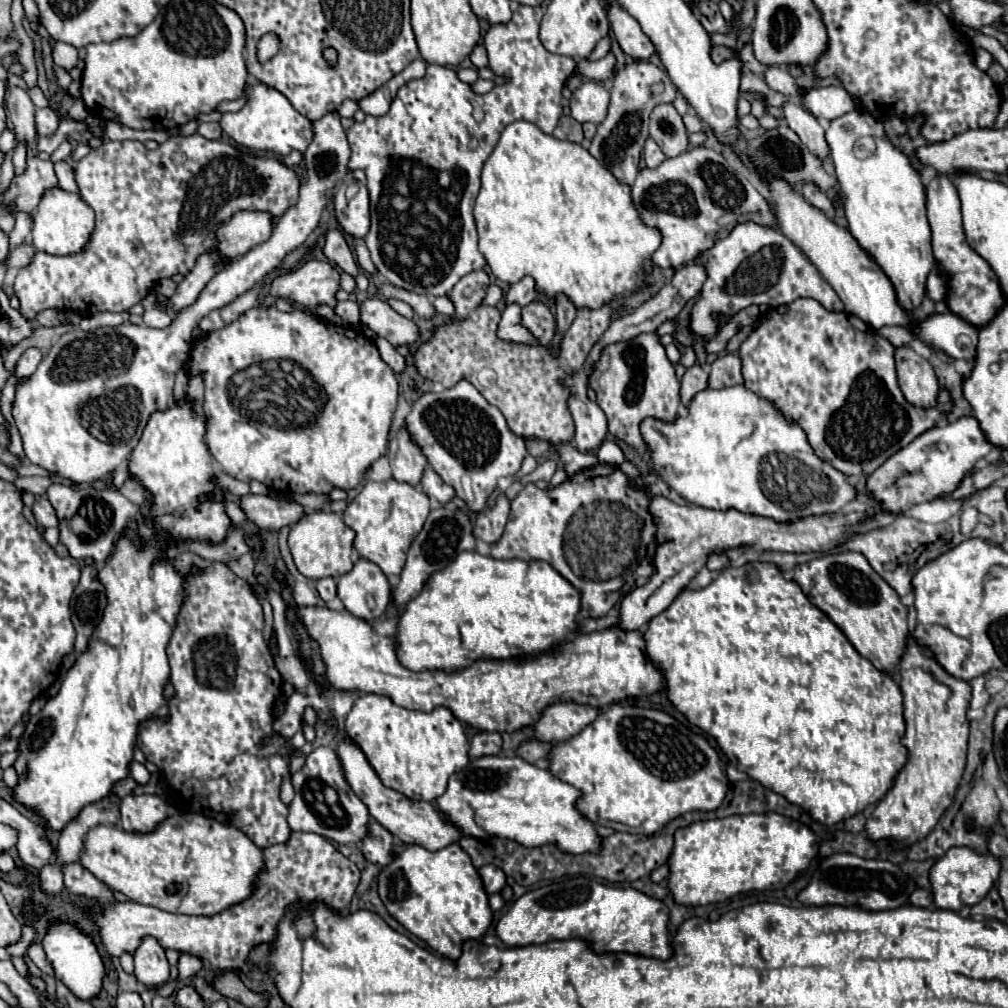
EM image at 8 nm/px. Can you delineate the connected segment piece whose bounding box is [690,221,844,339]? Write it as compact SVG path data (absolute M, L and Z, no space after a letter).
M754 221L738 223L722 241L702 251L702 265L706 269L706 283L700 299L692 309L690 329L706 339L712 339L718 329L712 311L732 315L748 305L786 305L800 297L820 301L828 311L844 311L844 303L836 291L822 279L818 269L802 255L802 251L776 227L758 225Z

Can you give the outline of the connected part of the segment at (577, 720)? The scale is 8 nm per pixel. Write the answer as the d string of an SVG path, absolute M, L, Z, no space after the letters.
M574 701L554 703L544 709L542 719L534 725L536 727L536 739L546 743L560 743L568 741L576 733L580 733L594 717L598 715L598 709L592 705L582 705Z

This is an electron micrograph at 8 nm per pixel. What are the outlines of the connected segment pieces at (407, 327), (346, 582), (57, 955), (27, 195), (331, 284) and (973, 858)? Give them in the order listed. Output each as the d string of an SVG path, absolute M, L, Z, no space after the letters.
M364 299L360 303L360 321L392 345L410 345L418 339L416 323L398 315L382 299Z
M360 557L352 571L338 577L338 597L346 611L364 621L374 621L388 605L390 585L378 565Z
M72 923L50 925L50 929L42 941L42 947L48 955L48 961L52 963L54 971L56 971L56 979L60 979L78 999L90 1001L96 993L100 993L104 965L96 951L96 945L80 929L76 929Z
M28 157L26 171L12 179L12 187L4 195L2 209L8 211L8 205L14 205L14 213L34 211L42 199L42 193L50 187L56 187L56 183L58 179L52 161Z
M308 261L304 267L280 275L270 285L270 299L282 297L290 299L302 309L312 309L316 305L336 305L334 293L338 291L338 271L324 261Z
M950 847L944 857L940 857L932 867L930 867L930 885L932 885L932 897L934 905L938 909L948 909L948 911L960 911L962 905L976 905L980 903L994 881L998 879L1000 873L1000 861L992 857L990 853L986 855L976 855L968 847Z

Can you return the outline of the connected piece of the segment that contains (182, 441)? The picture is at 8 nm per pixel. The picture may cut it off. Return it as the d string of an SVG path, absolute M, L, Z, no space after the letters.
M182 401L168 407L168 411L154 413L142 433L138 447L132 453L128 471L138 477L146 491L152 491L156 497L150 515L160 527L160 539L172 535L182 541L200 539L222 543L230 527L230 519L224 513L224 503L200 503L198 499L202 493L212 493L216 485L212 481L212 457L202 441L206 431L206 417L198 415L192 407L192 403Z

